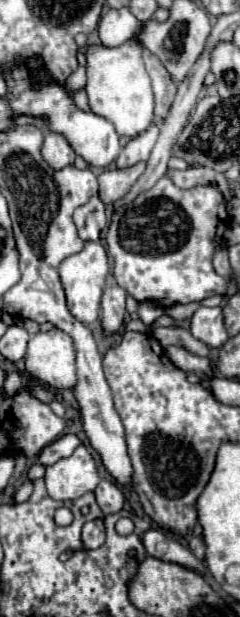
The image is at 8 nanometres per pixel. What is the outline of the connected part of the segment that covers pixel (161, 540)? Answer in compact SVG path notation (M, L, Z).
M150 529L148 533L144 533L142 537L146 553L150 557L156 557L160 561L168 561L168 563L176 563L176 565L184 565L186 569L196 569L196 573L200 573L202 577L206 577L206 569L202 565L202 561L198 561L188 547L180 545L174 539L168 539L162 531L158 529Z

